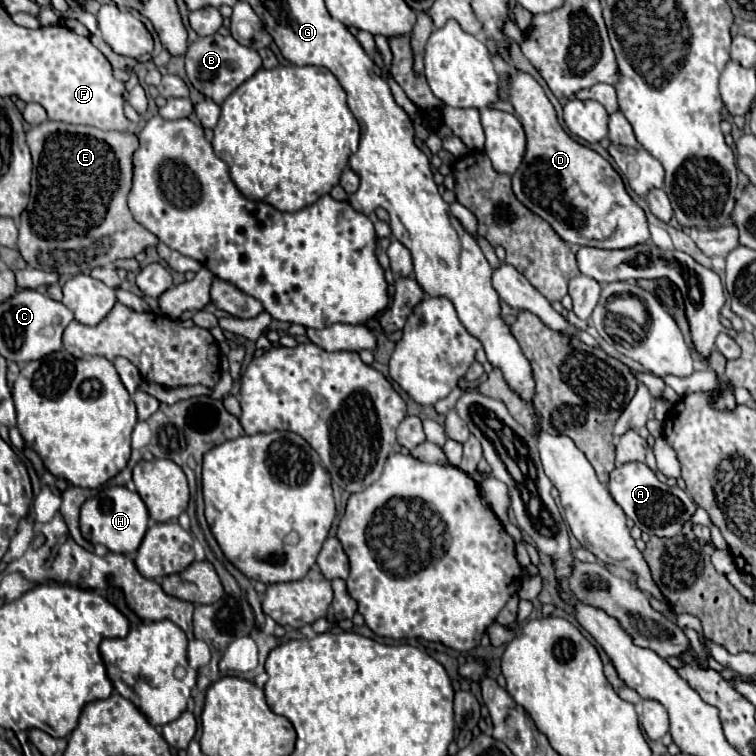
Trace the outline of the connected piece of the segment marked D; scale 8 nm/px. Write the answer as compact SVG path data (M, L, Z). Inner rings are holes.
M513 71L511 79L511 103L515 107L515 113L519 117L519 121L523 123L525 135L527 135L527 151L523 157L521 167L515 171L513 175L513 193L517 195L517 199L535 215L539 215L541 219L545 219L551 229L567 243L577 243L577 245L597 245L597 247L631 247L635 243L645 243L649 239L649 231L647 231L647 219L645 213L639 205L635 205L635 201L627 195L625 185L621 183L621 177L617 175L617 171L609 165L609 161L605 161L597 151L577 143L575 139L571 139L559 125L555 109L551 105L551 101L547 99L543 87L527 73L521 71ZM623 223L631 223L631 233L623 233L623 235L631 235L631 237L623 237L623 239L613 239L613 241L603 241L609 239L617 227L623 227Z

